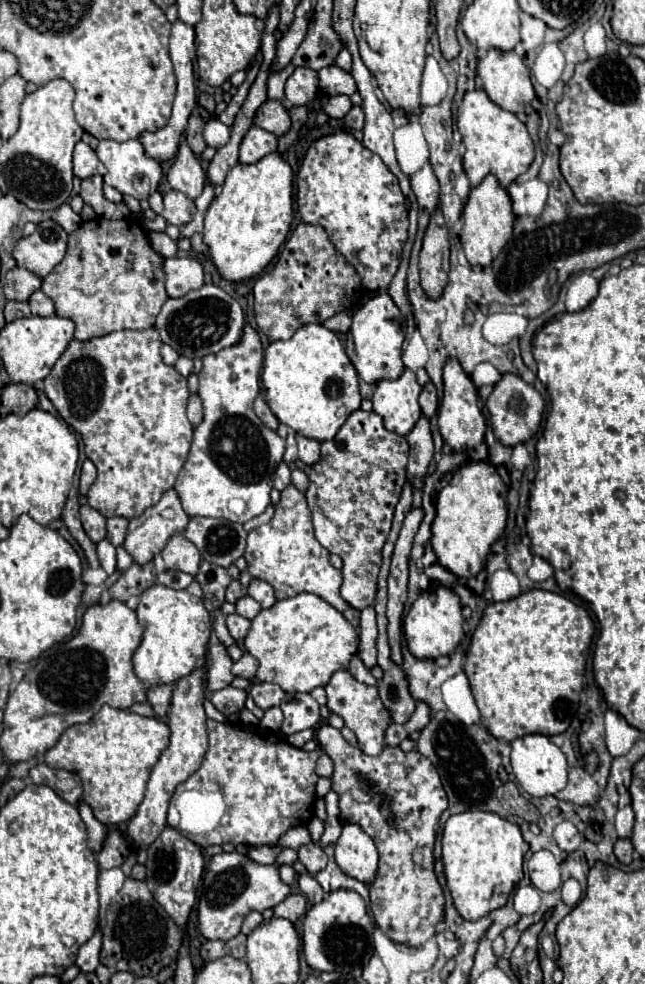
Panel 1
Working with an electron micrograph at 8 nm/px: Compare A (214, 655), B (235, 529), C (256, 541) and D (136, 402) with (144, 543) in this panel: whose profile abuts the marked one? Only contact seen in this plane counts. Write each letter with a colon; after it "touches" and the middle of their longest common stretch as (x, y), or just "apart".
A: apart
B: touches (185, 525)
C: apart
D: touches (151, 506)

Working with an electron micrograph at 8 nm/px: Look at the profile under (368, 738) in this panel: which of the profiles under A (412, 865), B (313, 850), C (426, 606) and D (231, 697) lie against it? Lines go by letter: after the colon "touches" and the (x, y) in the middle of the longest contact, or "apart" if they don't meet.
A: touches (369, 754)
B: apart
C: apart
D: apart

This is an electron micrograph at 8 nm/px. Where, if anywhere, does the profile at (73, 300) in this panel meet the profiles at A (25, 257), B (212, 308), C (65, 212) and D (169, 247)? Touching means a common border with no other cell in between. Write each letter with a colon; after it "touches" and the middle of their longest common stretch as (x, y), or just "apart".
A: touches (60, 260)
B: touches (159, 311)
C: touches (76, 228)
D: touches (153, 247)

